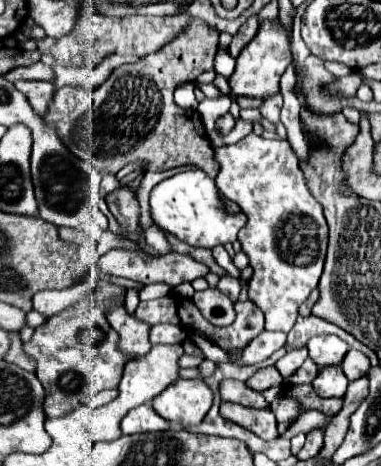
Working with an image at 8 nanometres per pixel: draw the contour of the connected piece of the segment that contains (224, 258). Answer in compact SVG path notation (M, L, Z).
M217 245L217 247L213 247L211 251L213 251L213 257L215 257L215 261L217 261L217 265L219 265L219 267L223 267L223 269L225 269L229 275L239 277L239 271L237 271L237 267L233 265L233 261L231 261L229 253L225 251L225 247Z

